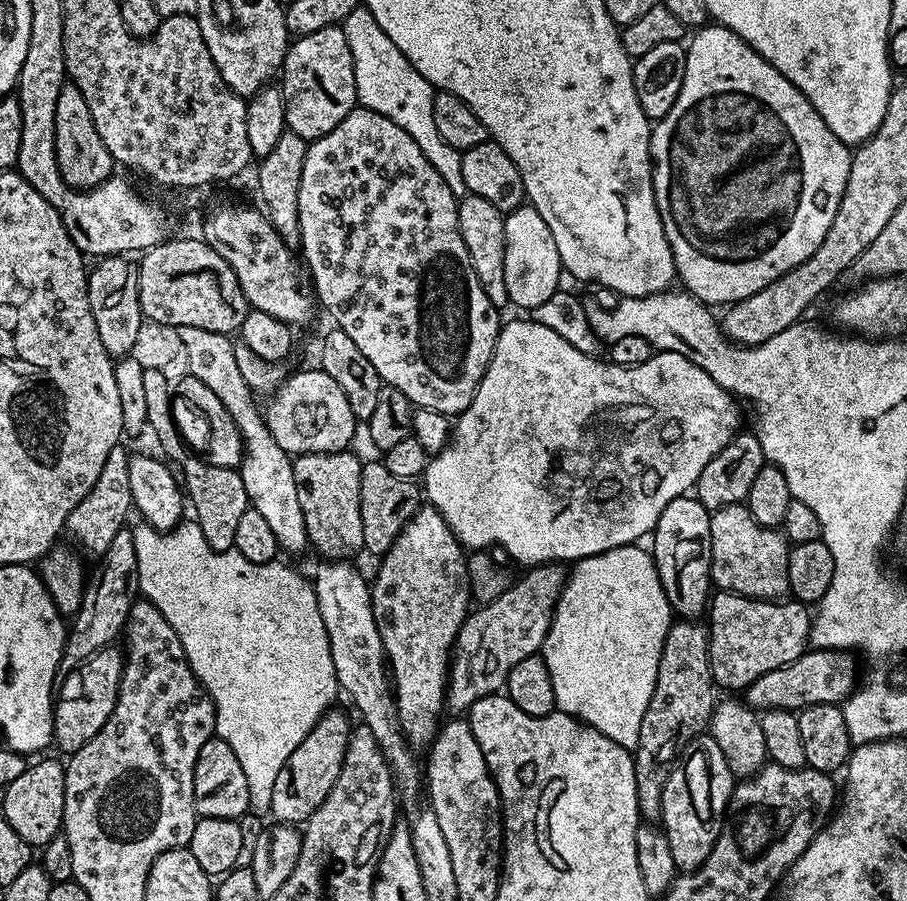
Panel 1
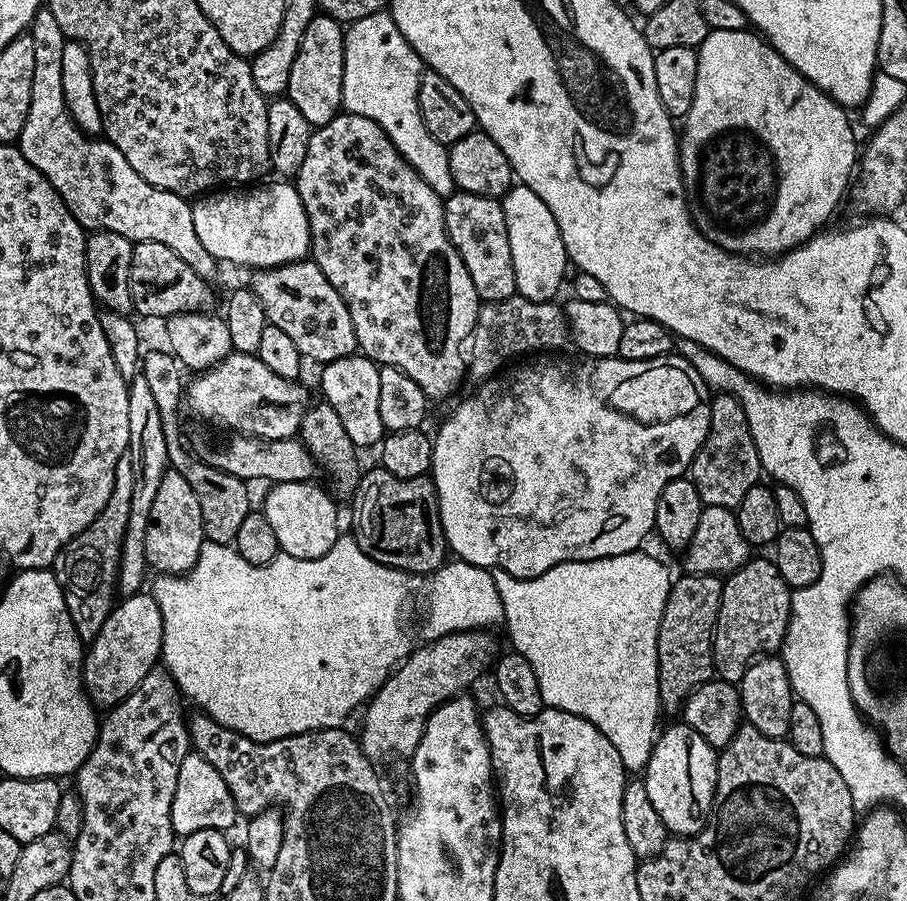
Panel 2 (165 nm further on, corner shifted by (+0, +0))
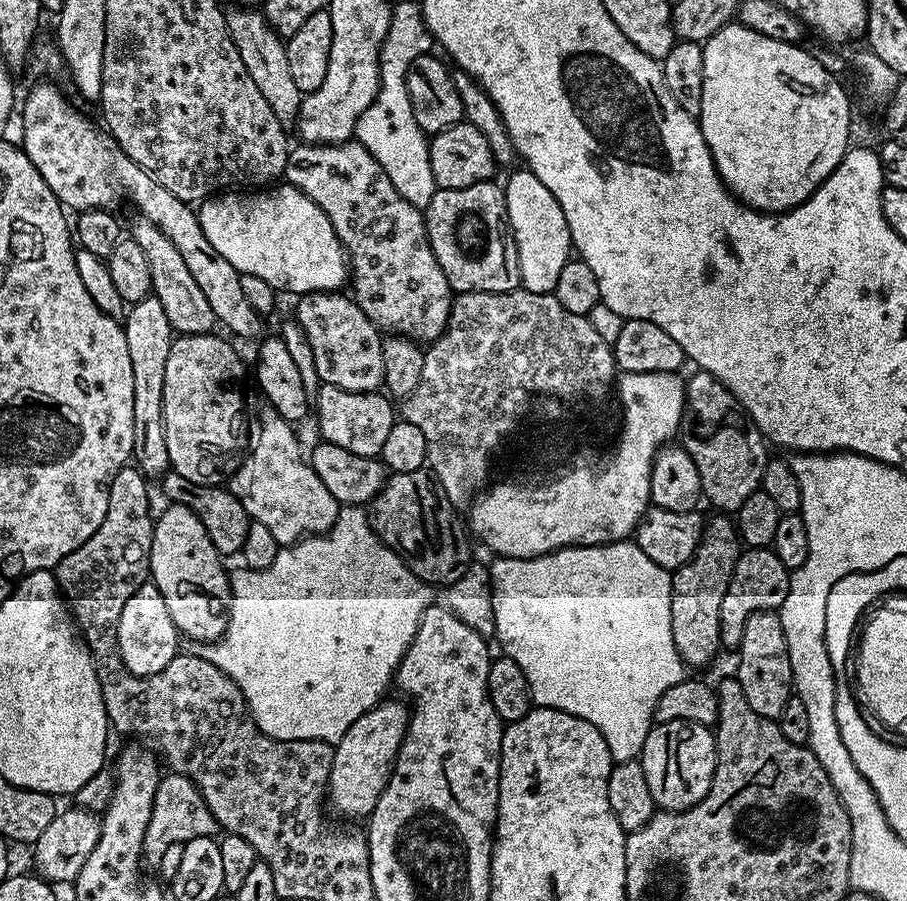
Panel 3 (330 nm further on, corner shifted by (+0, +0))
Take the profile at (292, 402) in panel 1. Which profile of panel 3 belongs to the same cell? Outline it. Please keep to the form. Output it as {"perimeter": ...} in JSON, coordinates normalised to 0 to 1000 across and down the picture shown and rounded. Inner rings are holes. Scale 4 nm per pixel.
{"perimeter":[[[226,371],[223,373],[195,372],[187,384],[187,397],[183,397],[183,426],[179,428],[179,468],[183,482],[183,504],[185,505],[186,521],[193,527],[205,531],[208,537],[234,537],[237,534],[238,523],[241,522],[243,506],[247,506],[260,493],[260,461],[265,457],[265,440],[258,432],[251,431],[251,421],[264,411],[265,404],[260,401],[260,391],[239,371]]]}

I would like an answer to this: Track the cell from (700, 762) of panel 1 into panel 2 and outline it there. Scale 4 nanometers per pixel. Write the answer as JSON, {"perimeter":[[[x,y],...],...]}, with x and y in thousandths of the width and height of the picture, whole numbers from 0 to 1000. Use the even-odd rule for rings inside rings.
{"perimeter":[[[746,801],[741,804],[736,809],[729,811],[723,818],[723,828],[719,832],[719,840],[714,844],[714,850],[709,858],[708,865],[712,872],[712,881],[717,881],[717,890],[721,890],[721,899],[725,899],[725,908],[730,908],[730,912],[736,918],[738,925],[745,928],[762,928],[765,929],[774,922],[783,912],[783,907],[787,900],[789,891],[789,840],[792,838],[791,831],[783,828],[783,824],[778,824],[778,819],[774,819],[774,815],[770,815],[770,810],[765,810],[759,804]]]}

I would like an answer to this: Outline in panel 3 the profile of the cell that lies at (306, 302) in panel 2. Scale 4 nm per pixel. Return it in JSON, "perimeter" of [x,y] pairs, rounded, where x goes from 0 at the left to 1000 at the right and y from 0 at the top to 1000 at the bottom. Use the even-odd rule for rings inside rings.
{"perimeter":[[[374,323],[336,324],[327,333],[324,354],[346,388],[346,406],[354,423],[387,435],[416,434],[423,425],[420,365],[399,349],[387,327]]]}

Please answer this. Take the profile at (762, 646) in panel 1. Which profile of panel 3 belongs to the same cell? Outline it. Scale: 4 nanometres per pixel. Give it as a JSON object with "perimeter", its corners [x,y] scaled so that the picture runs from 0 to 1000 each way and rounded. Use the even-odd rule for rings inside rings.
{"perimeter":[[[821,607],[817,612],[803,647],[800,664],[796,664],[794,674],[794,714],[799,720],[815,720],[818,699],[822,699],[822,686],[827,686],[827,681],[854,679],[860,676],[862,668],[867,668],[867,659],[871,655],[870,638],[871,632],[858,624],[850,607]]]}

